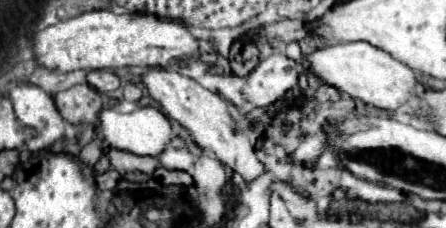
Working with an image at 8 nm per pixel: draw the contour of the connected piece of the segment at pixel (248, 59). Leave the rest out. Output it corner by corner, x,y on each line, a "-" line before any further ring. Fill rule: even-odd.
240,38
232,42
232,48
230,48
230,64
232,64
232,70
238,76
250,74
256,68
258,60
260,60
258,46
250,46
250,42
242,42

